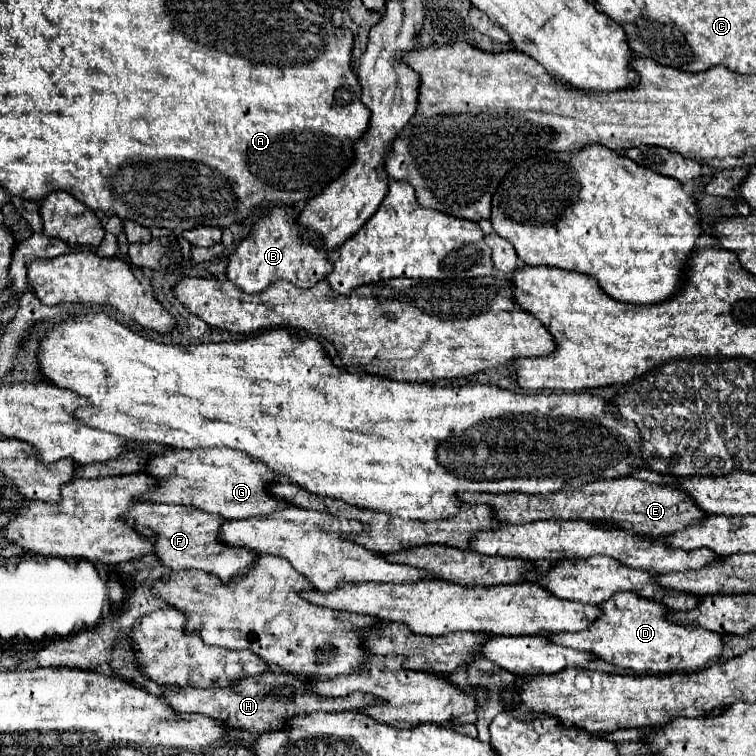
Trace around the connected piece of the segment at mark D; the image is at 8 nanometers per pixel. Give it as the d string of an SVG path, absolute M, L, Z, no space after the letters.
M633 591L617 593L615 599L603 603L603 615L585 631L579 633L557 633L549 635L555 643L577 651L589 651L611 665L633 669L635 673L675 673L675 671L697 671L717 661L725 647L725 635L711 635L703 629L687 629L667 619L671 609L663 603L651 603Z

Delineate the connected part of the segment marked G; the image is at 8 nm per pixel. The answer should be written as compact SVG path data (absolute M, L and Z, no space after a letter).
M167 449L161 455L151 457L147 461L145 473L155 475L159 479L159 487L147 493L147 501L151 503L175 503L175 505L191 505L201 511L209 511L221 515L225 519L247 519L247 517L265 517L273 515L279 509L291 507L291 503L283 499L275 499L267 487L281 479L275 475L271 467L265 463L255 463L247 459L241 451L231 449Z

